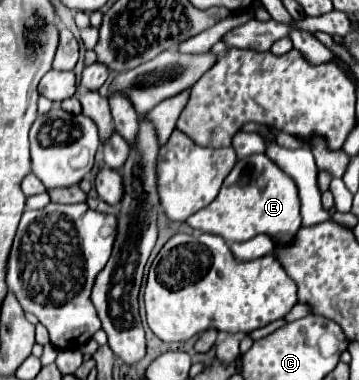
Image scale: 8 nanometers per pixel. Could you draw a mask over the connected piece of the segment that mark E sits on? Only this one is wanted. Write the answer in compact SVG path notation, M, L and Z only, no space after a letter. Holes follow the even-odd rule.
M253 155L249 159L245 157L243 161L235 163L233 171L223 181L219 195L207 207L203 207L203 211L191 215L187 223L193 229L221 235L227 243L247 241L259 233L269 235L275 243L289 243L301 227L297 187L287 173L267 159L267 155ZM281 235L287 239L281 239Z

